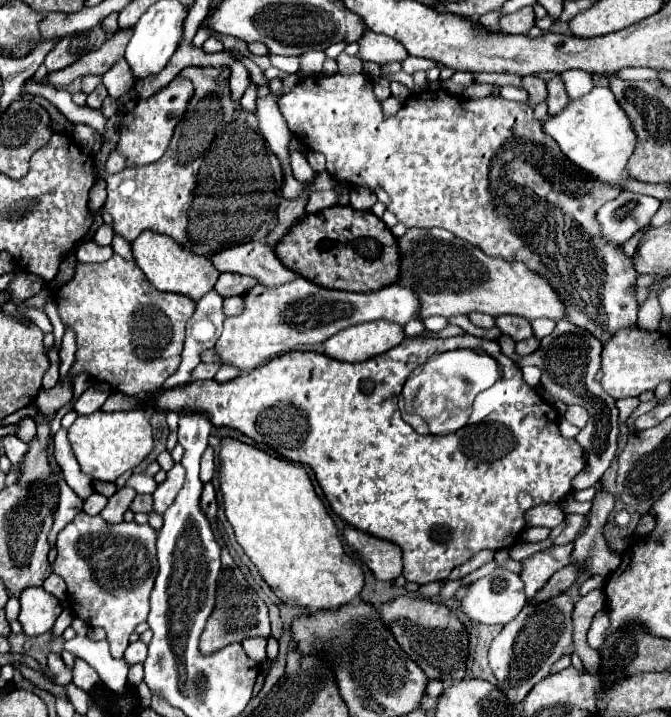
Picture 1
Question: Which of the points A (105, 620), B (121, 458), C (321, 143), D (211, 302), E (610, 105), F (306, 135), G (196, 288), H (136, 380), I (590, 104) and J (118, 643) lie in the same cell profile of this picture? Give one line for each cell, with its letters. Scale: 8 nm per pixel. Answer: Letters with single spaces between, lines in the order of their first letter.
A J
B
C F
D
E I
G
H

